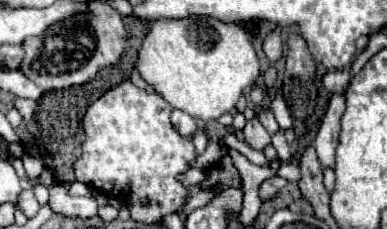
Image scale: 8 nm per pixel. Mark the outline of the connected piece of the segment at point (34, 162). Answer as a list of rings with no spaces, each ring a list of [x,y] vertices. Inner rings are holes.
[[[23,156],[23,166],[25,166],[25,172],[31,180],[39,178],[41,172],[43,172],[43,162],[39,158],[31,158],[31,156]]]

